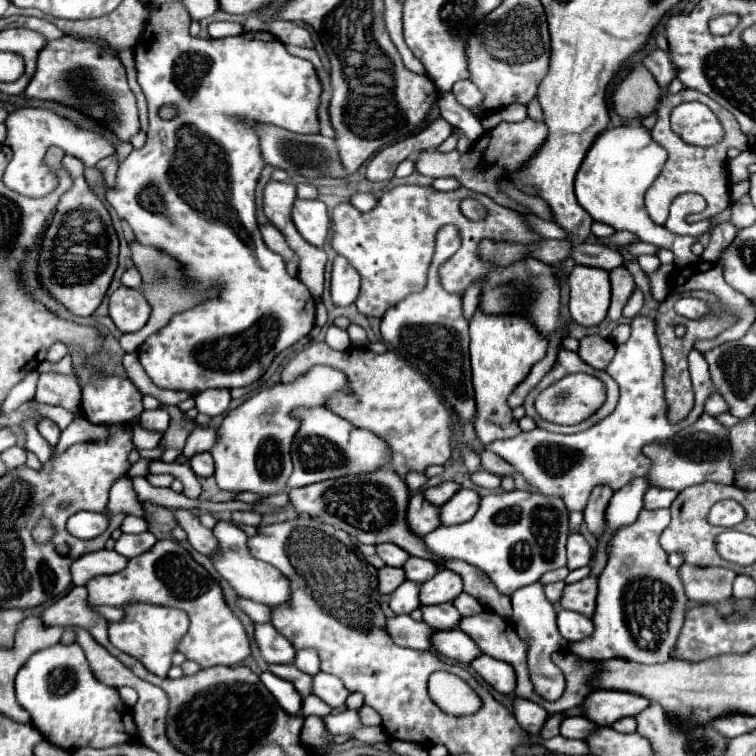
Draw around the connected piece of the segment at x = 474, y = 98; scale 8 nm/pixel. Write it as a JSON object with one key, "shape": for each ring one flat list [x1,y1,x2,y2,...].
{"shape":[[459,80,453,84,451,92,455,94,459,104,469,108,473,114,479,114,479,104,481,104,483,94,477,90,477,86,473,86,469,80]]}

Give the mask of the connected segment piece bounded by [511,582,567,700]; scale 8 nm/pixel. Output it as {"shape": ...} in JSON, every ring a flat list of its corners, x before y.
{"shape":[[539,582,529,584,529,586,519,588,517,592,513,592,511,602,513,602,513,616,511,616,513,626,515,626,517,634,521,636,521,640,529,646,527,662,529,662,529,674,531,674,533,686,547,700,557,700,563,694,565,678,563,678,561,670,551,662,551,654,555,650,561,650,563,646,567,646,567,640,557,630,557,622,555,622,557,612,555,612,555,606,545,598,543,584,539,584]]}

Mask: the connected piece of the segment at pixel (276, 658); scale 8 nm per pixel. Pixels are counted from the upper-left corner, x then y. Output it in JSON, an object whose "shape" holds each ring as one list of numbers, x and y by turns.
{"shape":[[255,624,255,640,267,664,291,664,295,660,297,650,271,624]]}

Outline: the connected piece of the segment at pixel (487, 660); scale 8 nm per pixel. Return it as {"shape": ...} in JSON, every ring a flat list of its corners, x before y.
{"shape":[[481,654,481,656,477,656,471,662,471,668,487,684,491,684,497,692,501,692,501,694,513,694,513,690,515,690,515,672,503,660,495,660,495,658,487,656,487,654]]}

